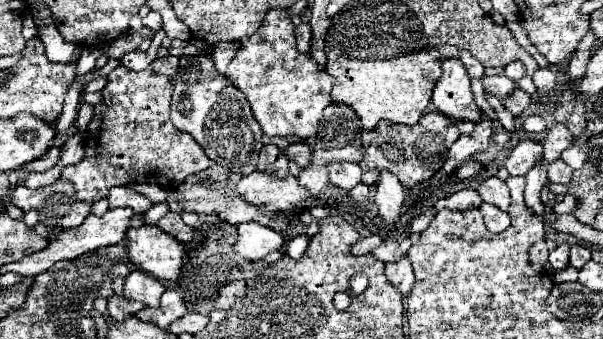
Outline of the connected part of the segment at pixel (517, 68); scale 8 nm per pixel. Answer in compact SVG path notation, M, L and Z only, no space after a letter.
M511 62L511 64L507 64L507 66L505 66L504 75L517 82L526 75L525 66L523 66L521 62Z

